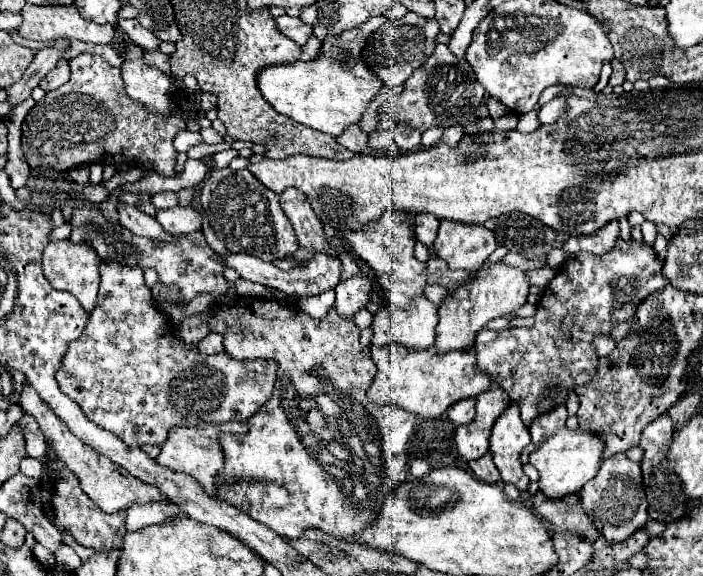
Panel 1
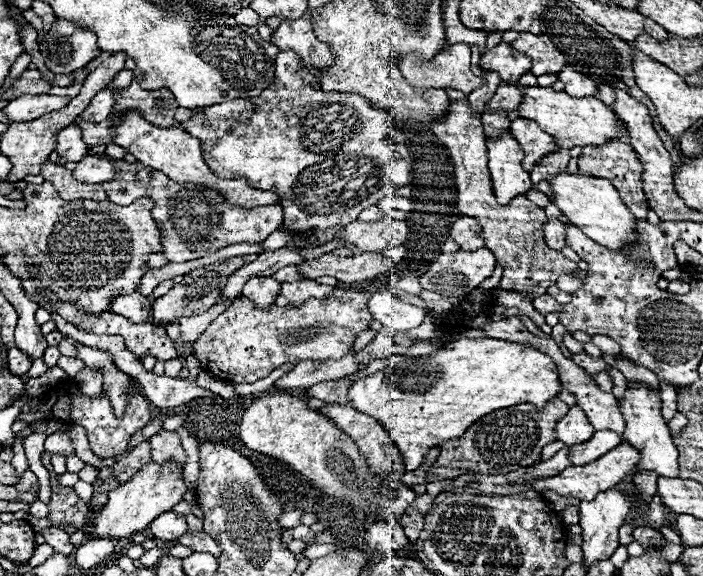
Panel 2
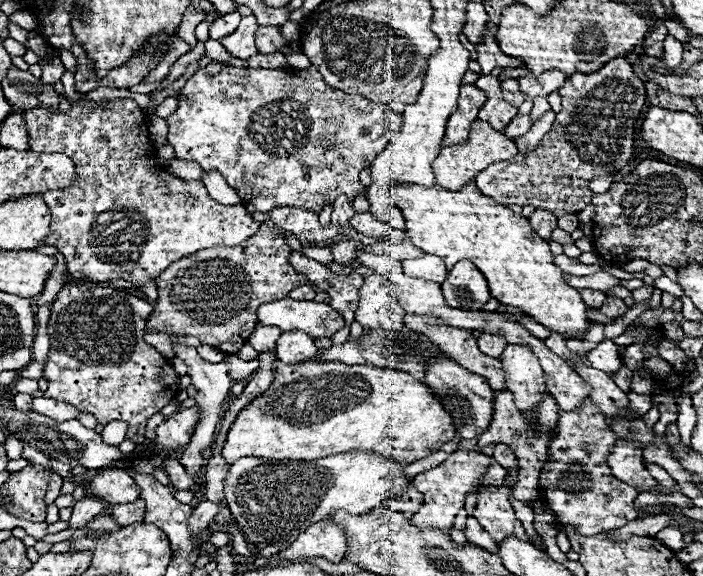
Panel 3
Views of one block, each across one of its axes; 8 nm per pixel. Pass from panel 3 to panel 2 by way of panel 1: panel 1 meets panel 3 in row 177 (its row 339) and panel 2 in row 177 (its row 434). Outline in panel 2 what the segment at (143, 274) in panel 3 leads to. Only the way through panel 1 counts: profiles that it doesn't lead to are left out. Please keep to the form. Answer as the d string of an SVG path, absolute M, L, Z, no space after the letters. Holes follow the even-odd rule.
M114 160L114 166L118 170L118 176L102 184L104 190L108 192L108 200L127 206L142 196L154 198L156 206L152 210L152 218L158 224L158 230L162 234L164 256L170 262L198 260L226 246L242 242L262 244L282 224L282 206L258 206L252 210L242 210L230 206L214 190L196 184L176 184L162 172L150 170L143 164Z

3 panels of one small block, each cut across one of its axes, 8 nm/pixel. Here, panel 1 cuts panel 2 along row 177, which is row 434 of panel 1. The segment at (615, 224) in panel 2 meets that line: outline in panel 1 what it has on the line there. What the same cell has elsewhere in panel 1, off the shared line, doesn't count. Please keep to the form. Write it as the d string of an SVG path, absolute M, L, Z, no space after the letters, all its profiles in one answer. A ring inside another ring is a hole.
M558 430L548 442L538 446L530 454L530 464L540 474L540 492L546 494L550 500L562 500L570 494L576 494L582 490L582 486L592 480L600 468L600 456L602 456L602 440L596 434L590 434L586 430Z

